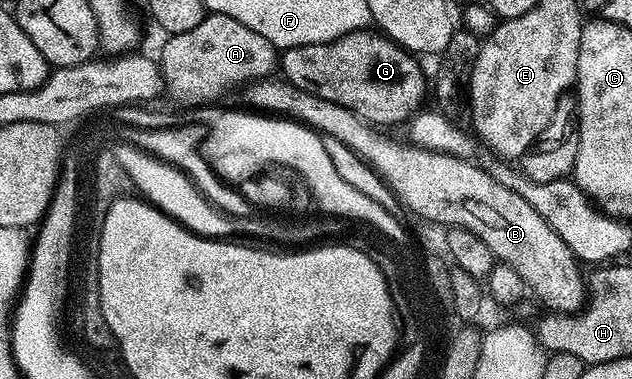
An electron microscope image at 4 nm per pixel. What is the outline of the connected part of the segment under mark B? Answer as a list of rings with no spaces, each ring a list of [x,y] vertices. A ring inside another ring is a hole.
[[[276,75],[250,80],[243,91],[250,104],[248,107],[254,113],[272,114],[308,125],[330,141],[338,140],[343,147],[358,152],[393,187],[394,194],[415,215],[430,220],[430,225],[466,228],[471,234],[479,234],[479,238],[491,246],[498,261],[519,270],[519,278],[523,278],[526,289],[532,295],[534,292],[546,304],[546,309],[576,312],[582,307],[587,298],[587,280],[583,272],[581,276],[582,265],[567,242],[539,218],[535,206],[520,196],[516,187],[500,184],[495,177],[471,164],[472,161],[448,156],[445,152],[428,152],[408,143],[392,144],[379,133],[382,131],[358,120],[351,110],[315,98],[315,94],[307,94],[307,90],[299,90],[299,86]]]

